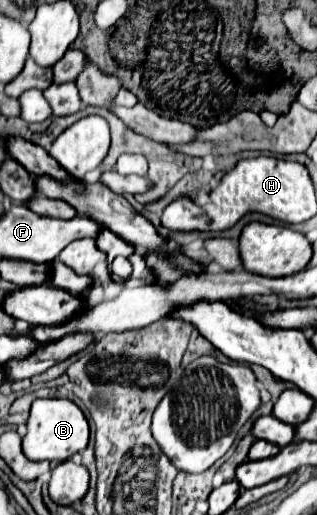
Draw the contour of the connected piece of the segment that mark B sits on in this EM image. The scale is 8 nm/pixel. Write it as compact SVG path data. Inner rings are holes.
M41 398L31 406L31 414L27 420L27 434L23 436L23 454L29 460L49 460L61 462L69 460L75 452L81 452L89 440L89 424L71 400L61 398Z

